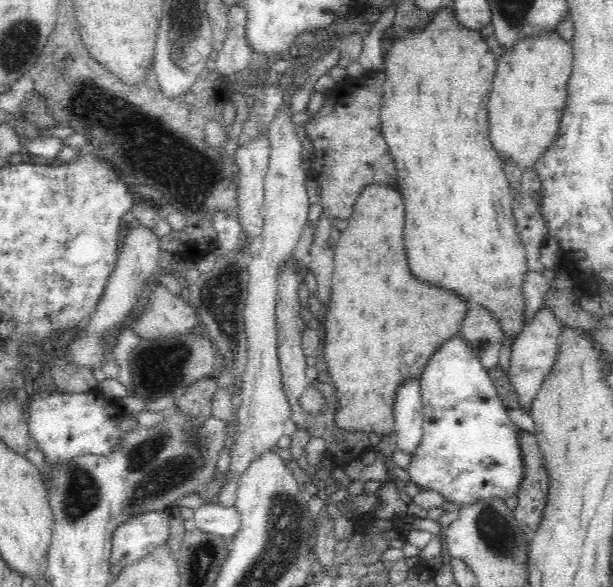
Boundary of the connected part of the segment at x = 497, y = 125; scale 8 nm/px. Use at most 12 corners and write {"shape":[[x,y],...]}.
{"shape":[[557,32],[504,50],[488,137],[522,172],[559,132],[573,48]]}

